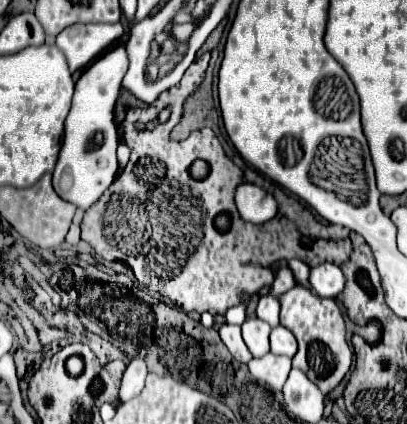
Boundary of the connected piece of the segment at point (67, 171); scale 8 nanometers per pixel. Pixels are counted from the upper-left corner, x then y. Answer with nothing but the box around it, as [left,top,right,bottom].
[53,98,119,210]

